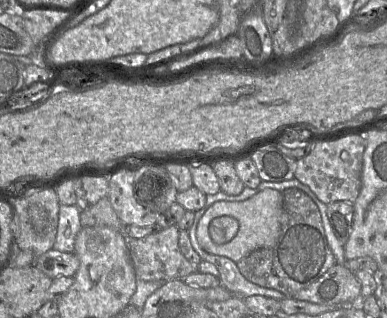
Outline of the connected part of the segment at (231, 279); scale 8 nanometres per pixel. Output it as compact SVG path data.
M192 225L188 229L194 250L203 261L210 262L217 267L221 286L228 289L234 296L246 298L253 295L262 295L276 300L282 300L286 297L282 292L264 288L247 280L239 271L237 263L231 259L206 252L197 241L196 229L197 225Z

